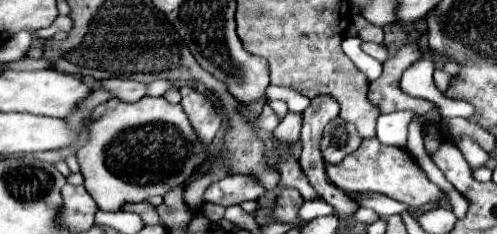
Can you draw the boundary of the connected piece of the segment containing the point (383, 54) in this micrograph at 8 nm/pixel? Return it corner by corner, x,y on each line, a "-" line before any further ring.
364,42
362,44
362,50
368,54
368,56
372,56
372,58
376,58
378,62
384,62
386,58
388,58
388,48
384,46
384,44
374,44
374,42

